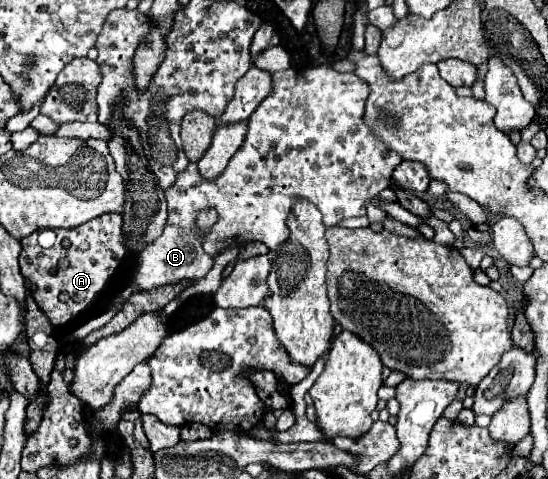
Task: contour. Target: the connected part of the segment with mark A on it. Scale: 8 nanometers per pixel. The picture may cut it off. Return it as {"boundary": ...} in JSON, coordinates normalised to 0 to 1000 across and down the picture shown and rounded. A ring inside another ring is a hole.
{"boundary":[[[188,447],[141,476],[100,480],[104,505],[89,522],[68,509],[68,489],[71,484],[60,484],[38,501],[38,572],[46,576],[46,589],[60,597],[60,622],[78,656],[93,668],[93,676],[119,681],[166,639],[166,630],[188,610],[224,547],[232,530],[224,459],[217,447]]]}

